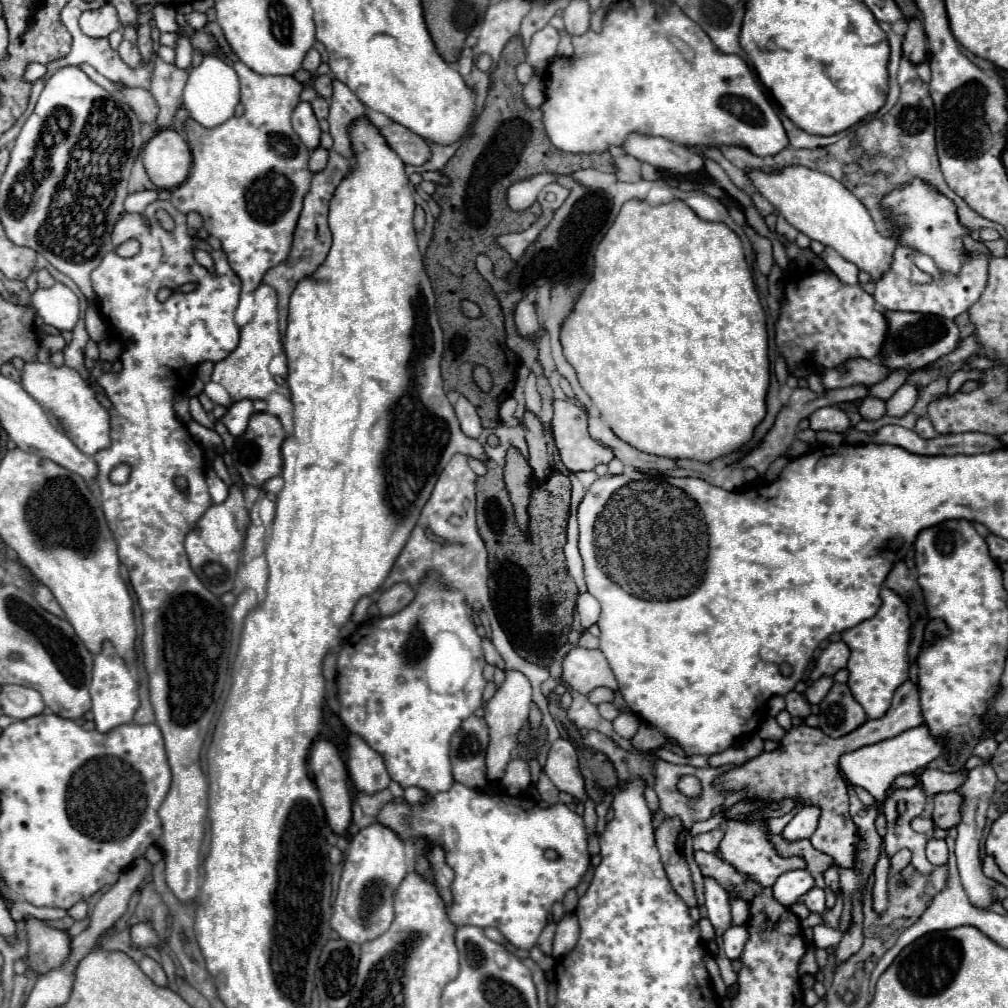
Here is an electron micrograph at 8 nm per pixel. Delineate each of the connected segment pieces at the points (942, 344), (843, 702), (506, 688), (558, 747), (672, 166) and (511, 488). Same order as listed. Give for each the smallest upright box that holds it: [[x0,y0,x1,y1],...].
[[879,312,959,374],[819,682,867,738],[485,670,531,780],[545,738,587,800],[625,134,705,176],[505,448,533,532]]

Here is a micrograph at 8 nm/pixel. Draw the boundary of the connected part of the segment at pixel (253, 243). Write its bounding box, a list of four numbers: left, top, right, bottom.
[169,62,313,294]

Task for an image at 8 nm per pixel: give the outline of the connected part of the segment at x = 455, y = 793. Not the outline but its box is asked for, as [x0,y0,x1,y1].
[375,782,589,950]

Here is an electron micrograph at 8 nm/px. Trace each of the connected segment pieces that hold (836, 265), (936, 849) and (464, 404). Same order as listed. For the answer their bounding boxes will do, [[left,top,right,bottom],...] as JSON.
[[819,248,859,284],[927,838,949,866],[455,396,483,438]]

